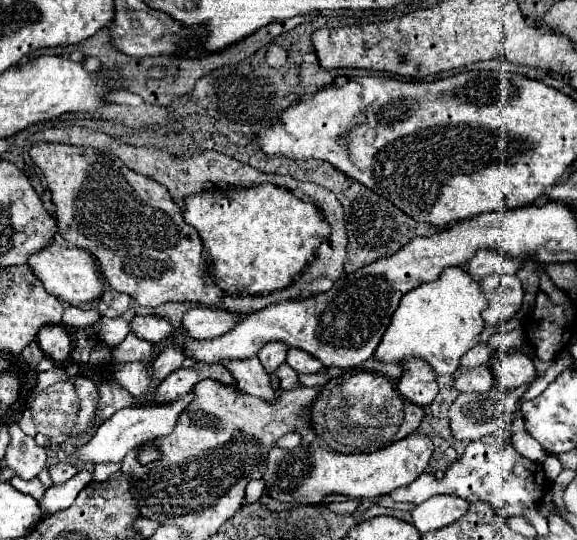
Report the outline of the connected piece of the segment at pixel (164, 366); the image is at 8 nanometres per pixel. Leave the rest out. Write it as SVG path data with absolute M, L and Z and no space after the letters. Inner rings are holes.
M169 347L167 351L161 351L153 363L153 377L165 379L169 373L181 369L185 359L187 359L187 355L183 355L183 351L179 351L179 347Z

